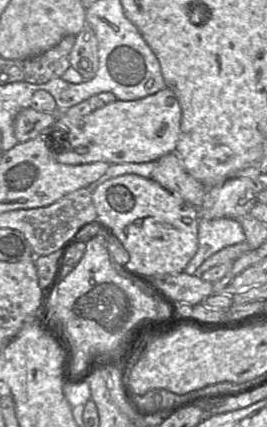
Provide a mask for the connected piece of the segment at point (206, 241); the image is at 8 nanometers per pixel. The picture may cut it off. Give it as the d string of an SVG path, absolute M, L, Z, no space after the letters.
M199 218L198 250L186 266L184 272L195 274L198 267L210 256L225 247L246 241L246 236L239 220L219 218L207 220Z

